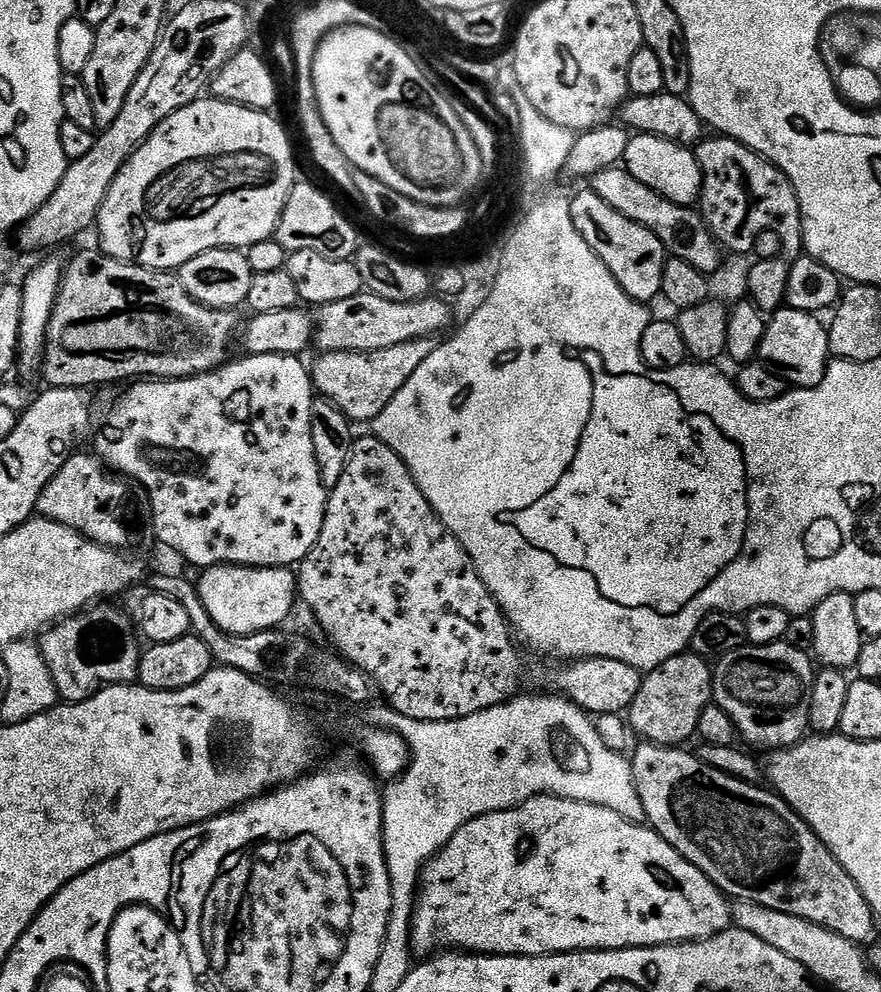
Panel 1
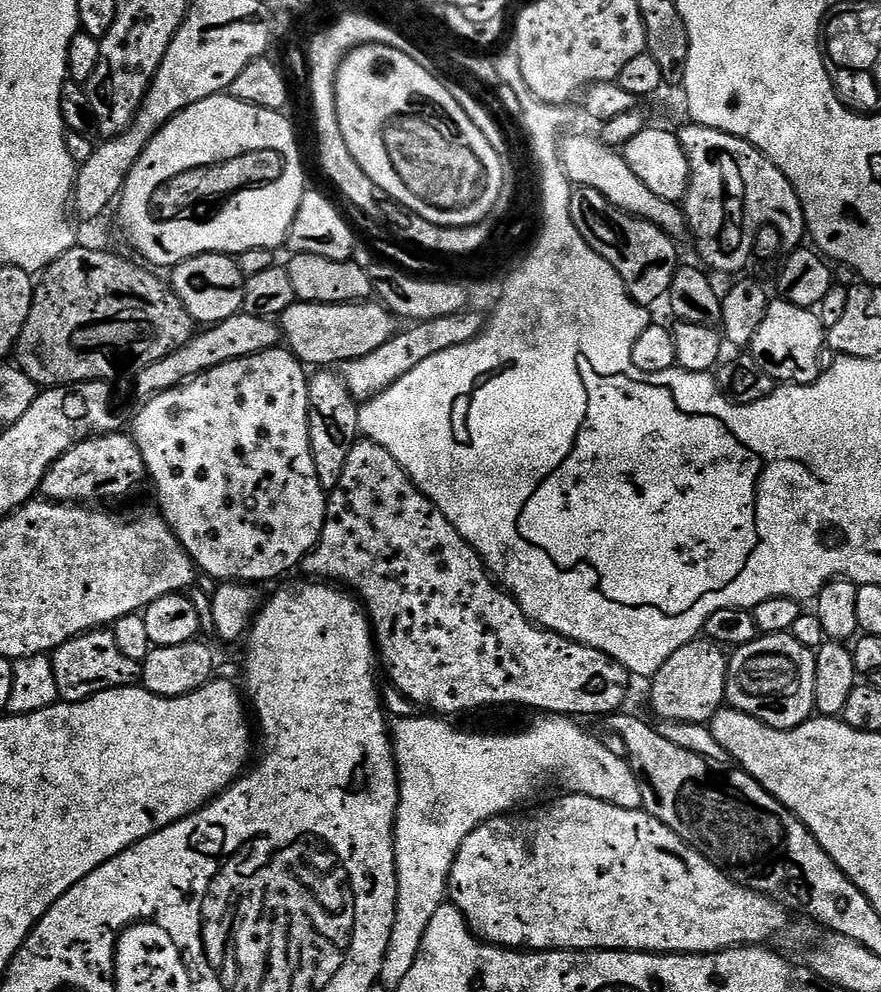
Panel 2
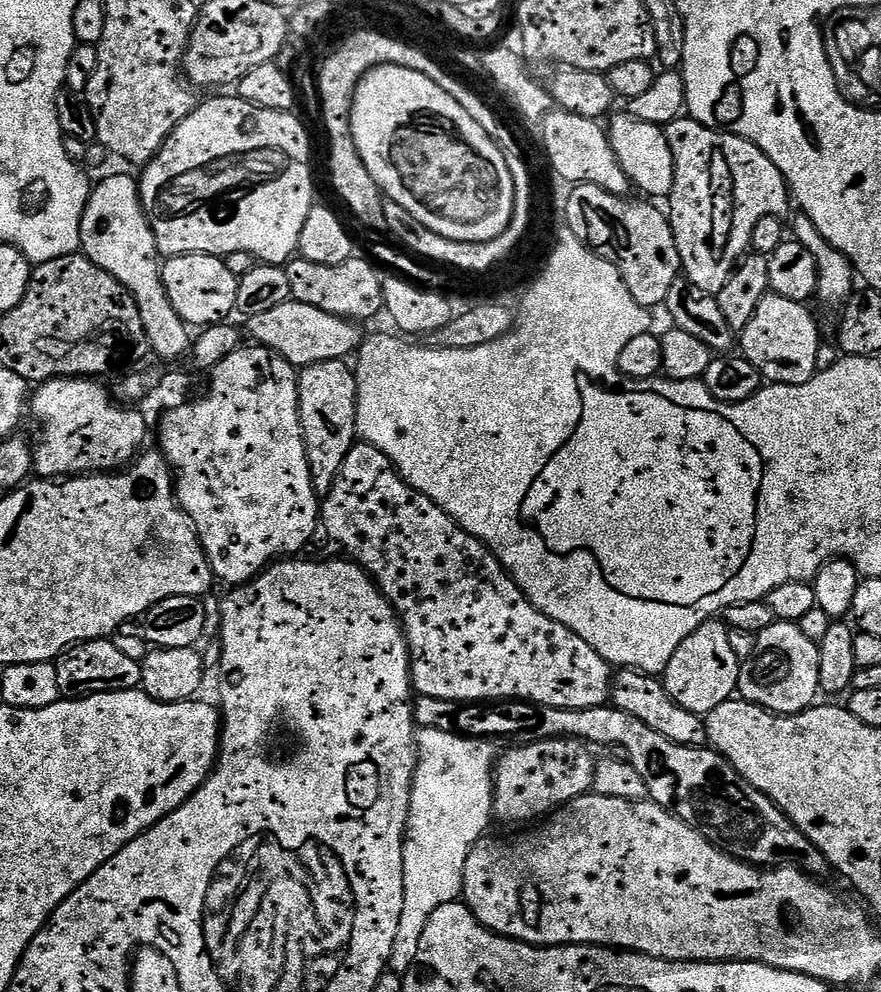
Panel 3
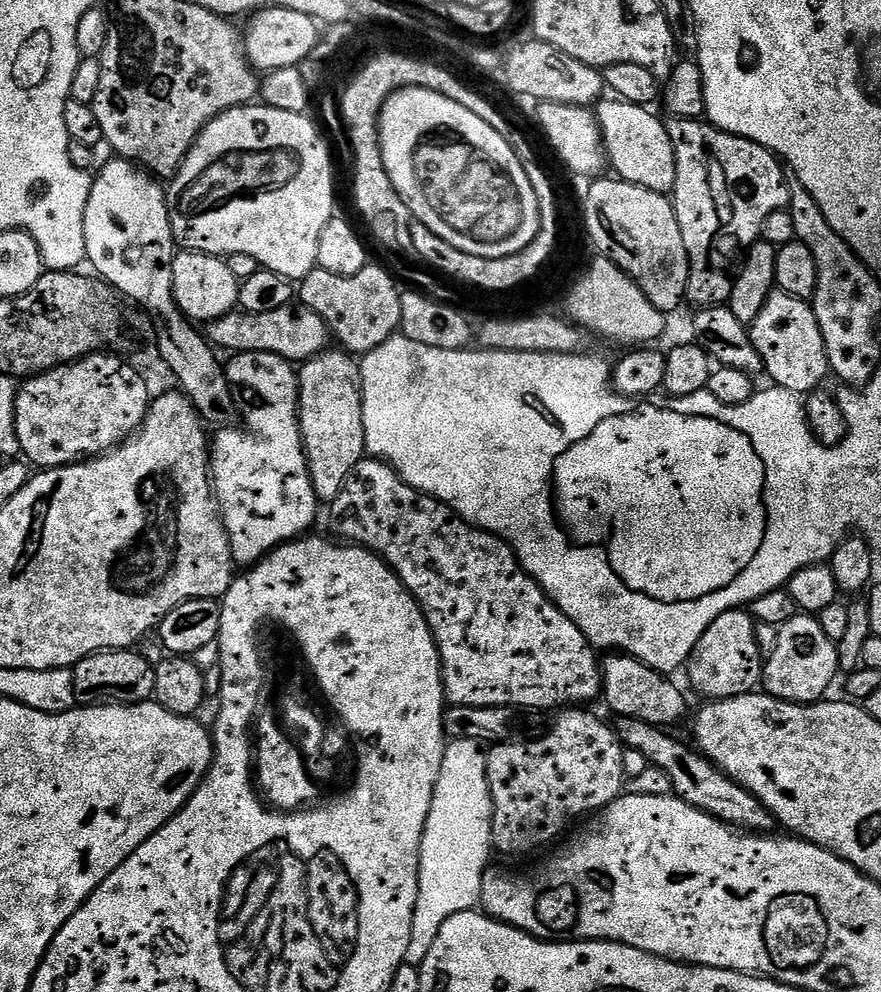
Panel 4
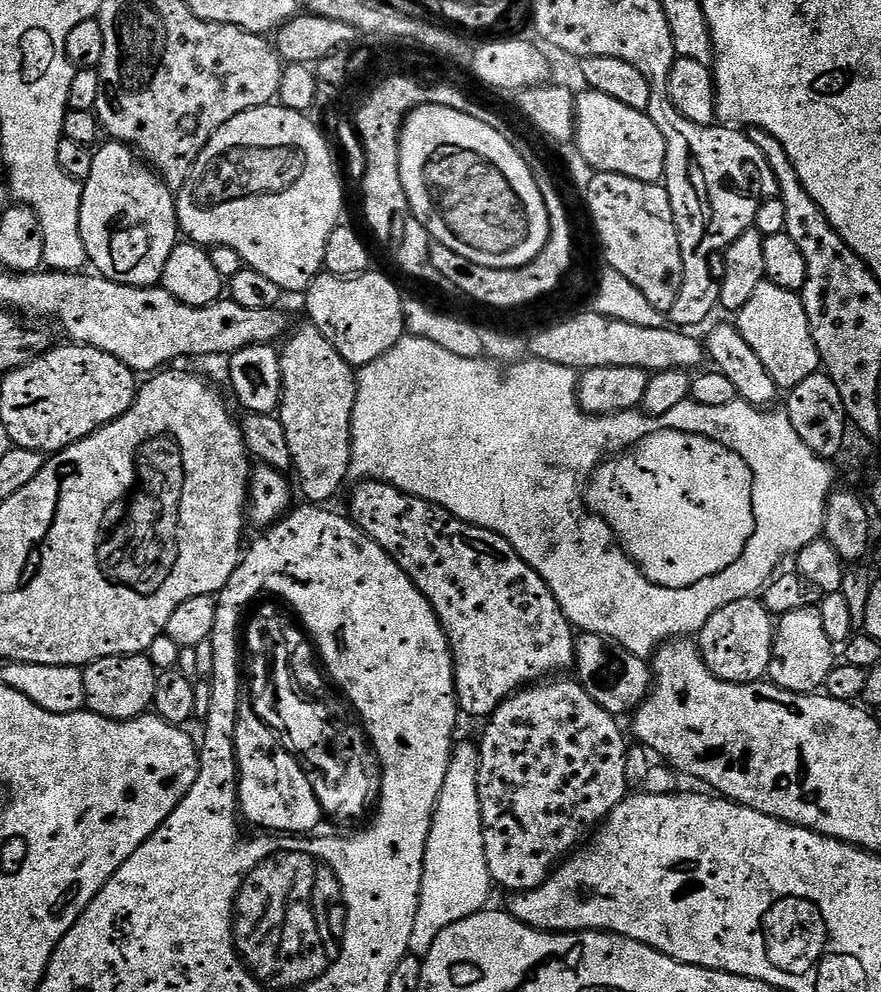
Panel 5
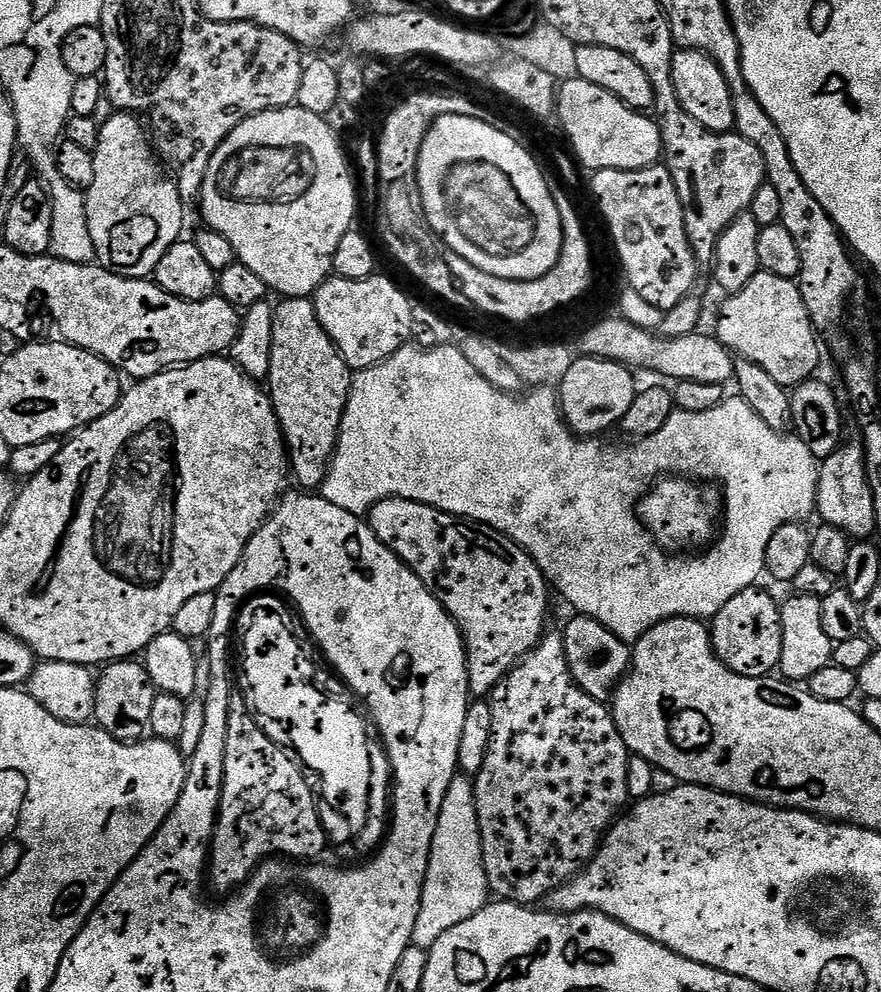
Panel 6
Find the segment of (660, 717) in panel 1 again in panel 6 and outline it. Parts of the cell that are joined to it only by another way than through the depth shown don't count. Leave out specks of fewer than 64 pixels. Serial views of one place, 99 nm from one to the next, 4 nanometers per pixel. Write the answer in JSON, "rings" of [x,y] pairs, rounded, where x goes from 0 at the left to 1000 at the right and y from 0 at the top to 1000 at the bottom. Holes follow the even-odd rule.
{"rings":[[[855,591],[833,599],[815,619],[807,622],[806,636],[808,639],[808,654],[813,661],[833,679],[842,679],[847,683],[865,683],[876,681],[884,674],[888,663],[888,623],[885,622],[885,609],[872,597],[866,597],[863,591]]]}

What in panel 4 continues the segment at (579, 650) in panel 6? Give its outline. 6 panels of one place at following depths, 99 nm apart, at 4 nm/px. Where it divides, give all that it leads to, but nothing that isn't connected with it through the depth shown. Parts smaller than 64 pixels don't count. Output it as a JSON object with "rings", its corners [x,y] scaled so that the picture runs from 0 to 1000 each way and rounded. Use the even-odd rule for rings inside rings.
{"rings":[[[690,659],[680,666],[683,707],[700,723],[709,722],[740,730],[750,736],[767,730],[776,720],[776,702],[762,690],[762,684],[743,677],[728,665],[712,659]]]}

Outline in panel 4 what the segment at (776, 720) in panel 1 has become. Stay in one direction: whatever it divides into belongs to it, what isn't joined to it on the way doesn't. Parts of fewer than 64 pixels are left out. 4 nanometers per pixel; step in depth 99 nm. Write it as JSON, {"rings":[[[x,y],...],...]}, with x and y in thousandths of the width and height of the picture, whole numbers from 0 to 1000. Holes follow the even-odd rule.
{"rings":[[[905,619],[897,622],[892,628],[884,630],[881,646],[872,657],[872,666],[867,669],[866,697],[884,706],[894,706],[898,710],[925,710],[936,705],[940,693],[949,681],[951,673],[951,655],[947,647],[935,638],[935,632],[926,627],[921,620]]]}

